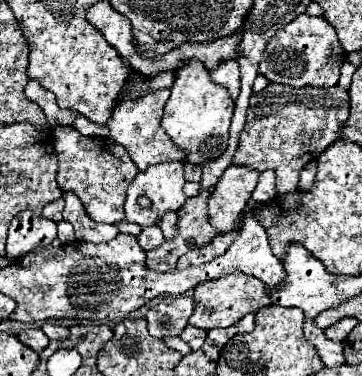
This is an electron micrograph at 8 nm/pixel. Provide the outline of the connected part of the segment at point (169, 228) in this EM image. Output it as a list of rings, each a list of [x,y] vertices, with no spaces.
[[[164,213],[166,219],[158,219],[158,227],[162,229],[164,237],[172,237],[176,233],[176,215],[174,213]]]

